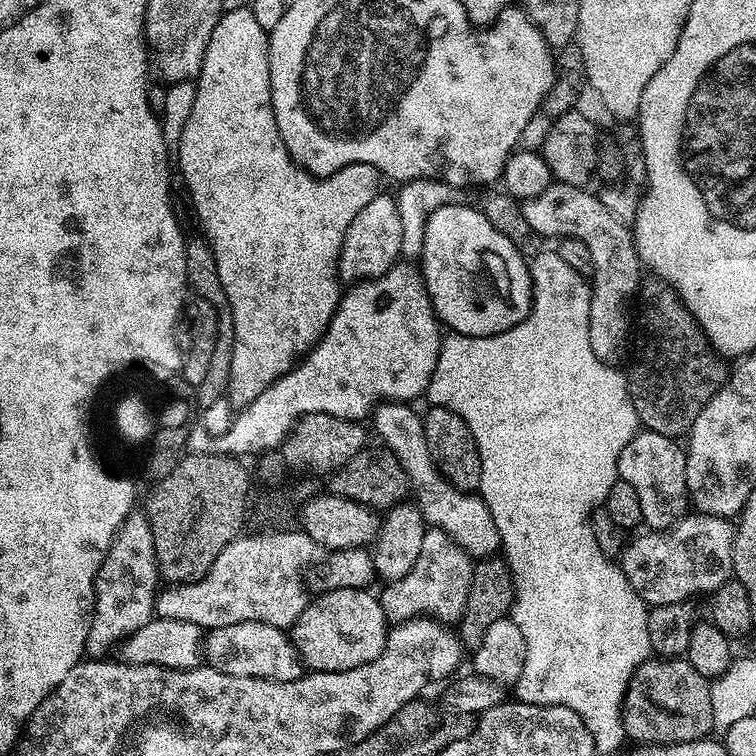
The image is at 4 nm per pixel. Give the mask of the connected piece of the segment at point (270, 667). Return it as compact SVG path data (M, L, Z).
M236 622L234 626L211 629L203 637L203 655L207 663L219 672L242 678L290 682L306 672L305 665L292 647L289 633L283 628L266 626L266 622Z

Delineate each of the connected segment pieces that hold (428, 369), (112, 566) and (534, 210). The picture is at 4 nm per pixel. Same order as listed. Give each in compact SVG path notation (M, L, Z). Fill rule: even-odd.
M397 262L390 270L371 280L361 280L341 295L340 305L324 331L324 336L285 376L266 386L254 402L243 405L233 415L230 430L221 436L208 436L203 451L214 456L259 457L279 449L293 426L306 414L334 414L334 418L363 421L381 401L416 402L430 386L438 362L442 325L436 317L430 294L424 285L424 274L412 262Z
M133 510L124 520L108 557L100 567L100 573L96 575L96 605L84 647L89 657L107 657L111 644L119 645L153 619L156 593L161 580L150 522L143 511Z
M553 186L547 188L538 198L523 201L524 217L526 222L535 230L541 238L561 238L572 236L574 239L581 239L589 247L590 258L593 259L593 274L590 277L592 289L592 301L590 302L590 347L594 354L602 362L615 365L616 359L624 352L628 344L628 318L626 316L626 300L632 296L634 291L641 285L642 265L640 255L636 253L636 242L633 233L630 231L621 217L616 216L605 204L595 195L588 193L587 187Z

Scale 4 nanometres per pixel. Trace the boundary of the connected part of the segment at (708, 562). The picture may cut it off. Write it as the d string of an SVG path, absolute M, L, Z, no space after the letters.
M685 515L684 519L668 530L648 530L645 536L636 536L627 541L623 552L618 557L618 567L624 571L630 586L645 604L657 608L670 602L700 598L700 595L711 594L721 588L732 575L732 547L736 530L731 519L722 516Z

